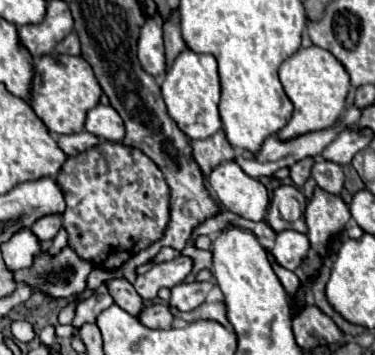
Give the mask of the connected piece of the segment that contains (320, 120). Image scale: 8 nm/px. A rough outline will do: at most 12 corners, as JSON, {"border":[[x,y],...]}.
{"border":[[317,45],[281,63],[295,105],[277,137],[327,129],[347,107],[343,63]]}

